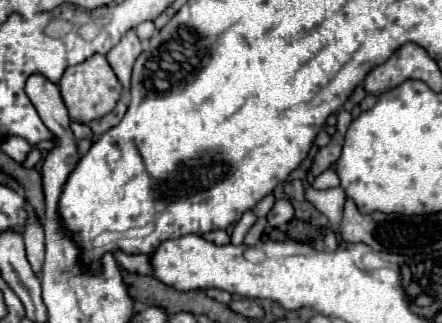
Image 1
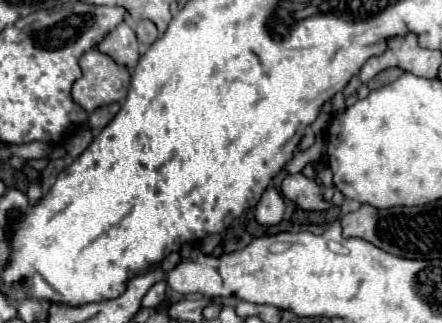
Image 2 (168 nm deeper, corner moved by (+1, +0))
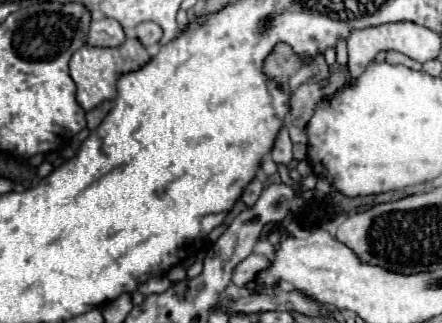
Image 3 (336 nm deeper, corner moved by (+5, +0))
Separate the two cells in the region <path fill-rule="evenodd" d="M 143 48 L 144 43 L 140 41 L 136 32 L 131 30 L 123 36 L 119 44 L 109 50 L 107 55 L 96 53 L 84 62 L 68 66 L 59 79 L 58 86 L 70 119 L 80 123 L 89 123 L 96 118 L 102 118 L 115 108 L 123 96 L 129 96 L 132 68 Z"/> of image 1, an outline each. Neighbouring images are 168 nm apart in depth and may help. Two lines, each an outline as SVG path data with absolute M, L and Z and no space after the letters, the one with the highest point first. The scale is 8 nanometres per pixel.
M131 30L106 55L111 69L115 72L116 78L119 79L125 97L131 94L132 68L135 65L136 58L141 55L143 48L144 43L140 41L136 32Z
M98 53L91 55L84 62L68 66L59 79L58 86L70 119L80 123L89 123L109 114L123 98L122 86L111 69L106 55Z

